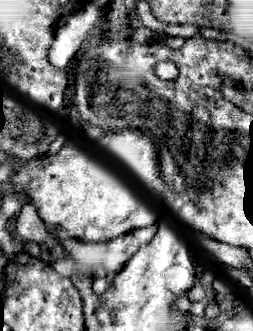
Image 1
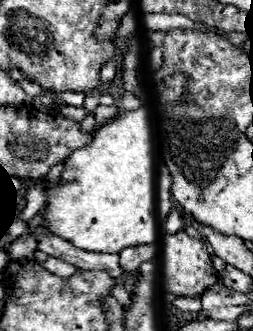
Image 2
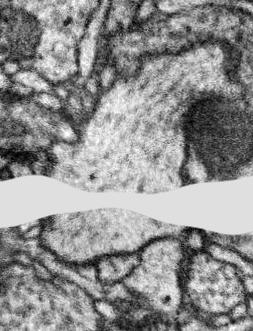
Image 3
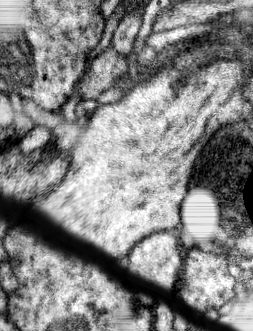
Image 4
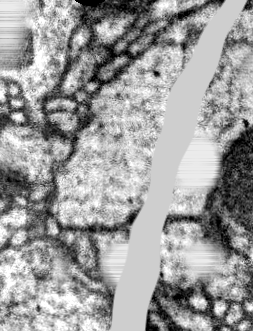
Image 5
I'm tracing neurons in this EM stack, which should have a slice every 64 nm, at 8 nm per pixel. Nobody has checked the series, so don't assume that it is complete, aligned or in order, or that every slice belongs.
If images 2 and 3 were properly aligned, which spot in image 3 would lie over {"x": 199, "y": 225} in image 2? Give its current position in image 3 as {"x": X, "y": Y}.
{"x": 223, "y": 246}

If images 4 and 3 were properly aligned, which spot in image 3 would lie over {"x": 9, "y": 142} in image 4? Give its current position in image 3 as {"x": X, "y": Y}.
{"x": 14, "y": 98}

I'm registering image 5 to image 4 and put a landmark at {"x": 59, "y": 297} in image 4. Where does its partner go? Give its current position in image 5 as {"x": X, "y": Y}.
{"x": 25, "y": 323}

